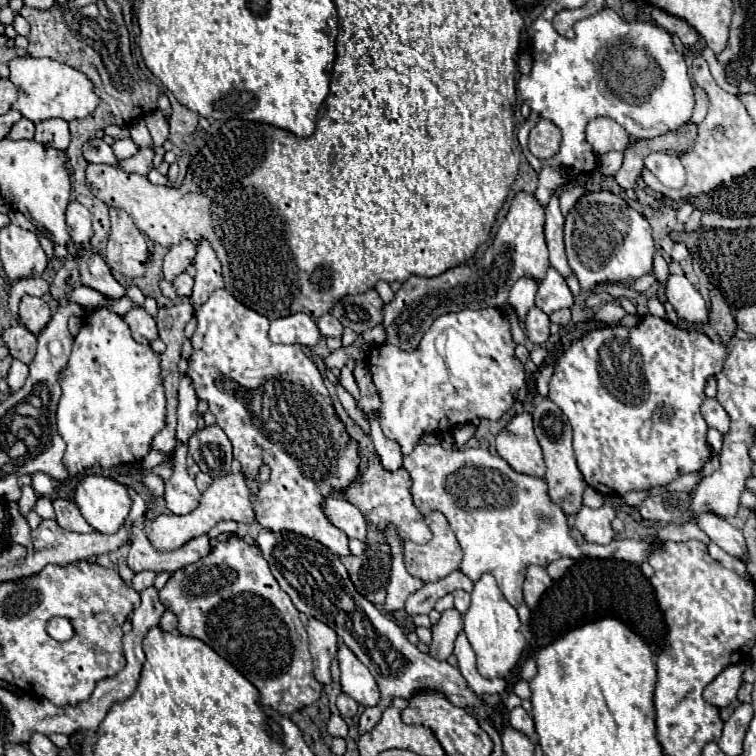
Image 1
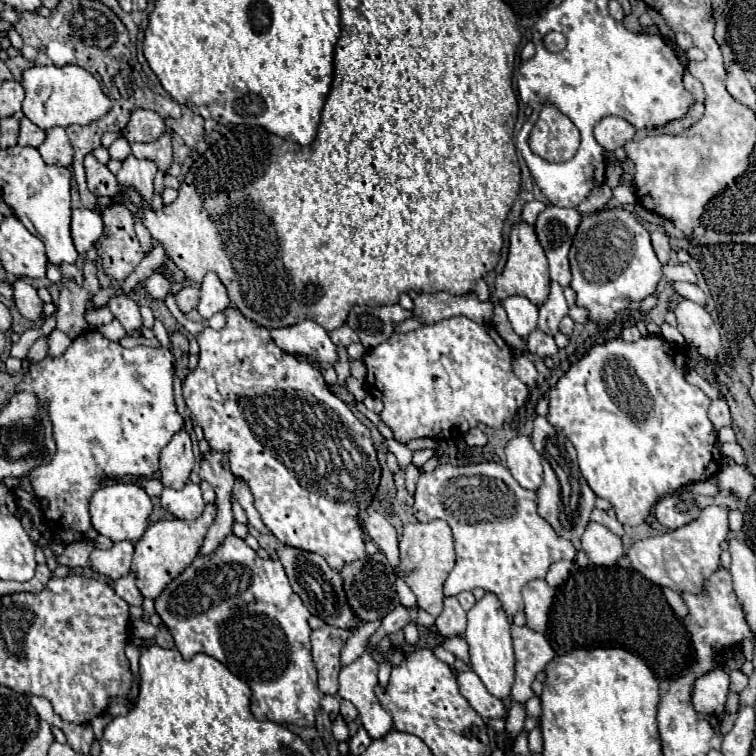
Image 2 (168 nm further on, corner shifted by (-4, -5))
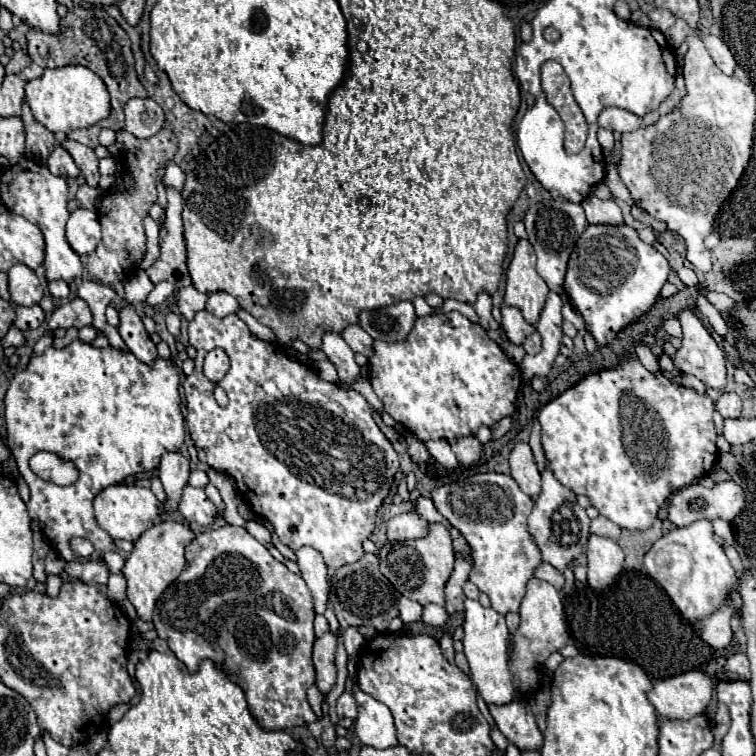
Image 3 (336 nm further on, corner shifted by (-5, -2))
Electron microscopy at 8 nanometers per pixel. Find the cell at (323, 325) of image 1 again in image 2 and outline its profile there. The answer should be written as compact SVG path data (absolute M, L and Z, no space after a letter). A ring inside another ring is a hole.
M342 325L342 327L334 329L334 331L330 331L330 339L332 339L334 345L344 345L346 347L346 345L358 341L358 335L348 325Z

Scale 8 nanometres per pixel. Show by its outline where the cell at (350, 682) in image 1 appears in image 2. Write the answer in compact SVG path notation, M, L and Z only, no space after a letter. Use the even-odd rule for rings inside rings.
M364 653L358 661L340 671L338 689L338 695L342 699L348 699L356 705L362 725L372 739L380 739L392 729L392 715L384 707L380 707L380 701L376 699L376 673L378 665L370 657L370 653Z

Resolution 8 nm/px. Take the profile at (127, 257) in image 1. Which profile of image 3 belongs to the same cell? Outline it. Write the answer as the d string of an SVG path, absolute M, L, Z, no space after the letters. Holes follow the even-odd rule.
M161 128L155 136L145 138L145 140L137 140L137 136L125 132L125 130L117 130L117 142L123 142L123 156L121 156L121 164L123 170L129 172L129 176L133 178L133 188L125 190L125 192L107 192L101 200L99 206L99 222L101 222L101 232L103 232L103 240L97 246L97 250L93 254L89 254L87 258L87 270L93 278L97 278L97 282L105 284L105 286L113 286L117 282L123 282L127 278L127 274L135 268L135 262L139 258L145 256L145 228L143 228L143 220L149 214L149 208L157 202L157 170L161 166L165 166L167 162L173 160L175 152L177 152L177 138L169 128Z

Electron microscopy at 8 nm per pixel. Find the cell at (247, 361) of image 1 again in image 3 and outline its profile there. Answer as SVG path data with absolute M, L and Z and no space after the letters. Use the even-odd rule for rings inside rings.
M201 310L195 314L195 318L189 322L189 344L197 350L197 358L195 358L195 370L191 376L187 376L187 380L183 382L183 390L185 390L185 402L187 402L187 426L189 426L189 434L191 440L195 442L197 448L197 456L201 462L209 464L211 468L229 474L235 480L237 492L241 496L241 500L245 504L251 506L251 510L259 516L259 518L267 518L273 524L273 530L277 534L277 538L289 546L291 550L299 550L301 546L313 546L315 550L321 552L325 564L331 570L337 570L345 564L353 564L357 562L365 552L361 548L361 542L365 538L369 538L369 534L375 530L375 516L379 506L383 504L383 500L389 496L395 476L399 472L399 456L395 452L395 448L391 446L391 442L385 438L385 434L379 430L379 426L375 424L373 416L371 416L371 408L367 404L367 400L351 388L341 388L333 382L327 380L319 380L319 374L315 370L311 370L305 364L299 364L295 360L291 360L289 356L285 356L285 352L281 350L281 346L273 344L273 342L265 342L259 340L257 336L253 336L247 328L247 324L243 320L239 320L235 314L229 314L225 318L217 318L207 310ZM213 348L223 348L229 358L231 358L231 370L225 374L225 378L221 380L221 388L227 392L229 396L229 406L221 408L215 398L213 398L213 382L203 374L203 358L207 356L207 352L211 352Z

